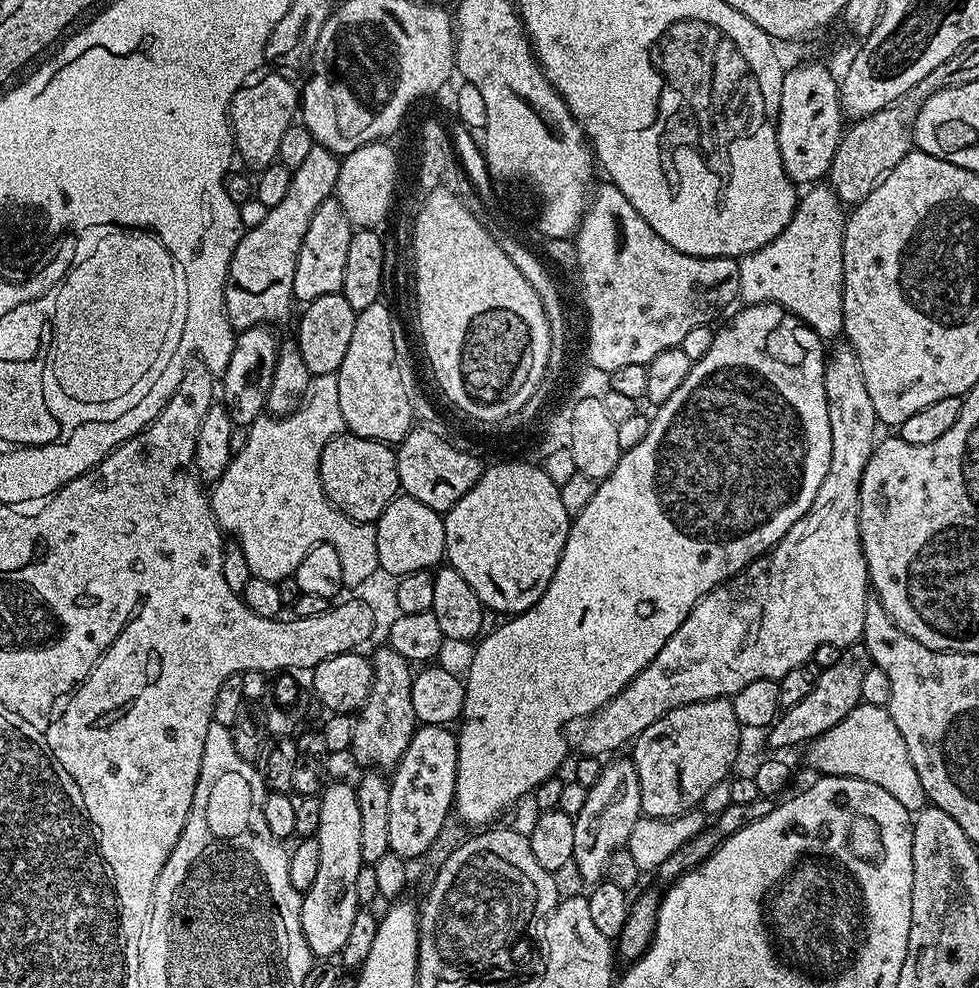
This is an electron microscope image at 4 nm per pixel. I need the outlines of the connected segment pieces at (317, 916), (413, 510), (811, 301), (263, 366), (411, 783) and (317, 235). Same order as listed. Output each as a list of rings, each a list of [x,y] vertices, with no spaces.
[[[351,783],[330,784],[319,795],[320,820],[314,835],[320,852],[318,872],[300,905],[300,921],[308,924],[308,932],[312,932],[312,928],[328,928],[328,944],[324,944],[324,948],[320,948],[320,944],[308,944],[318,958],[337,955],[348,940],[355,914],[360,909],[360,902],[352,888],[358,878],[358,870],[364,867],[361,862],[362,818],[356,789]]]
[[[398,494],[389,502],[386,510],[382,510],[382,514],[374,523],[379,569],[387,574],[399,578],[415,572],[427,572],[435,569],[445,559],[444,518],[441,513],[430,510],[430,506],[422,506],[422,502]]]
[[[817,183],[805,192],[808,193],[797,199],[794,214],[778,238],[754,250],[749,256],[739,257],[739,299],[744,300],[745,305],[782,306],[785,313],[797,316],[811,326],[821,340],[832,342],[844,330],[842,250],[846,208],[827,183]]]
[[[269,327],[262,332],[253,332],[251,328],[244,329],[248,336],[237,335],[234,352],[230,363],[220,377],[220,396],[222,403],[231,416],[232,423],[244,428],[260,418],[267,407],[270,382],[273,381],[274,366],[277,356],[272,356],[272,345],[278,342],[277,335]]]
[[[420,724],[416,733],[410,738],[410,746],[406,746],[406,754],[396,763],[390,776],[390,815],[388,821],[388,836],[390,846],[388,851],[403,858],[405,862],[413,862],[421,856],[427,857],[428,851],[434,846],[438,834],[446,827],[444,820],[454,808],[456,799],[456,763],[458,762],[457,733],[451,727],[443,724]]]
[[[334,198],[322,202],[310,218],[310,230],[302,238],[302,250],[298,250],[298,266],[294,270],[293,297],[307,302],[322,298],[322,294],[334,294],[342,286],[342,273],[346,271],[346,253],[353,234],[352,223],[346,218],[342,206]]]

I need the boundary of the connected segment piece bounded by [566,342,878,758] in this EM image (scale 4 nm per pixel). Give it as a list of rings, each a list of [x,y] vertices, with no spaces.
[[[847,342],[837,343],[836,346],[837,348],[833,352],[831,349],[827,353],[824,361],[826,398],[828,399],[828,409],[830,410],[830,446],[832,447],[830,450],[830,470],[826,470],[826,478],[822,478],[822,486],[818,486],[818,494],[814,494],[814,502],[810,502],[810,510],[806,510],[806,514],[802,514],[802,518],[798,518],[798,522],[794,522],[794,526],[790,526],[788,533],[769,552],[759,556],[757,560],[751,560],[737,576],[731,576],[723,584],[719,584],[714,590],[707,592],[692,607],[690,614],[682,622],[682,626],[678,626],[678,630],[674,630],[674,634],[668,639],[666,646],[662,646],[662,650],[658,650],[658,654],[653,660],[615,698],[610,702],[606,702],[606,706],[602,706],[597,712],[593,712],[587,719],[574,720],[568,725],[566,735],[571,747],[575,751],[577,748],[577,753],[580,756],[604,758],[609,754],[619,753],[616,751],[623,744],[625,746],[631,745],[636,737],[642,734],[642,730],[646,730],[646,726],[658,722],[658,718],[662,718],[670,710],[674,710],[682,704],[730,698],[734,694],[738,694],[738,690],[742,690],[742,686],[750,686],[750,682],[758,682],[759,680],[779,681],[790,670],[809,663],[814,650],[818,650],[818,646],[833,644],[835,648],[843,649],[845,646],[855,644],[861,639],[862,621],[866,614],[866,602],[870,599],[870,585],[868,583],[868,567],[864,561],[864,551],[860,541],[860,483],[862,482],[862,474],[866,470],[866,462],[870,462],[872,449],[878,443],[878,435],[876,436],[878,421],[874,414],[874,405],[870,403],[870,394],[866,390],[866,382],[862,378],[862,370],[858,366],[858,354],[854,354],[852,345]]]

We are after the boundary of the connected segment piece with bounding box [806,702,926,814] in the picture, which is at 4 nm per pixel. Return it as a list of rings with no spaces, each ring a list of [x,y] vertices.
[[[863,702],[856,705],[838,726],[830,726],[826,734],[807,745],[808,764],[820,776],[853,776],[866,782],[874,782],[874,786],[882,786],[886,794],[891,794],[902,806],[906,806],[909,814],[915,814],[925,807],[926,797],[918,782],[918,770],[914,770],[914,762],[910,762],[910,754],[906,750],[906,742],[902,742],[902,734],[898,734],[898,726],[890,718],[885,706],[874,706]]]

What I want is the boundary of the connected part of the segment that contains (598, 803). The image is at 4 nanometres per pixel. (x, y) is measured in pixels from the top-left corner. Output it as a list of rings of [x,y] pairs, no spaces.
[[[620,758],[609,759],[601,767],[598,778],[588,788],[586,804],[574,817],[572,864],[588,886],[595,886],[605,879],[615,852],[627,845],[630,830],[634,830],[634,826],[640,821],[642,815],[638,774],[634,770],[632,761],[628,758],[616,759]]]

